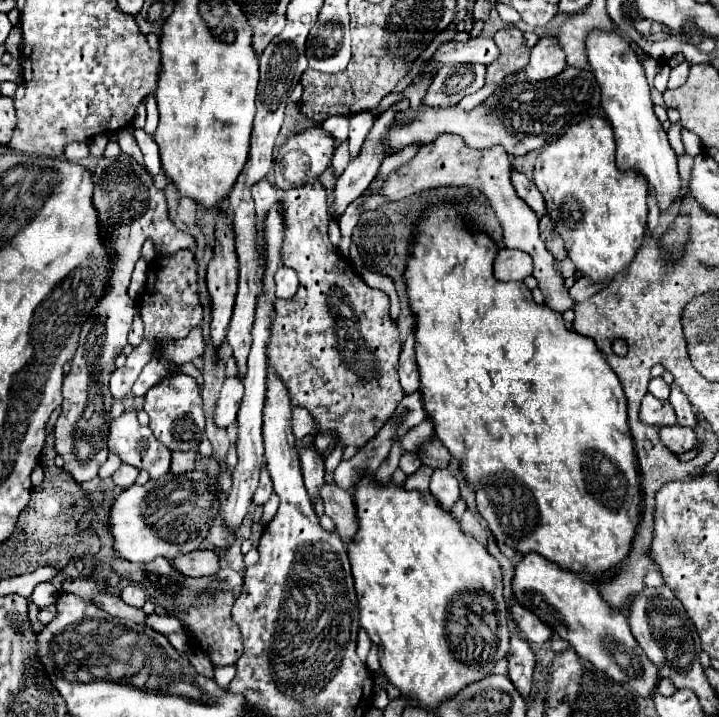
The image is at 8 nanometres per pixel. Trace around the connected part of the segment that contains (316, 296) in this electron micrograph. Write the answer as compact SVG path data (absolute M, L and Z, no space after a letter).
M311 180L311 184L305 184L303 188L291 188L291 190L279 192L279 202L283 204L283 216L285 216L283 224L287 224L287 232L285 232L283 248L281 248L281 262L283 262L283 266L293 268L297 272L299 290L297 290L297 296L289 302L287 300L275 300L275 318L271 324L271 340L269 340L269 366L285 382L285 386L291 394L291 404L307 408L315 416L321 432L329 432L331 436L335 436L337 442L345 442L347 446L349 444L363 446L367 440L371 440L375 436L375 424L385 424L387 416L391 416L391 410L395 408L395 400L403 400L403 390L401 390L399 376L397 376L397 360L399 360L399 352L401 352L401 338L399 338L399 330L397 330L395 322L389 316L389 298L385 292L369 288L359 278L359 274L353 270L353 266L349 262L345 264L345 258L341 258L337 248L329 242L329 238L327 238L327 226L329 226L327 192L319 180Z

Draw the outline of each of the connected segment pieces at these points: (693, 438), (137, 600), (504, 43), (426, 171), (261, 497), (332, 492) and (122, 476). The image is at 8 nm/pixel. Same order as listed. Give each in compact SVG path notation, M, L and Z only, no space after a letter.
M667 426L659 430L663 444L673 452L673 454L683 454L689 450L701 450L701 444L697 440L697 434L693 428L683 428L683 426Z
M129 584L123 590L121 598L123 598L123 602L127 602L129 606L135 606L135 608L143 608L143 604L145 604L145 592L135 584Z
M507 24L507 28L495 34L495 42L501 48L501 56L497 62L487 66L487 80L501 84L511 72L519 72L529 62L529 48L523 38L523 30L515 24Z
M443 134L437 140L433 140L427 146L421 146L419 152L399 166L395 172L391 172L383 186L375 192L365 192L361 198L361 208L363 210L377 210L389 202L403 200L415 192L427 190L427 188L437 188L437 186L475 186L483 190L503 226L503 242L507 248L517 248L527 252L533 258L533 276L539 282L539 288L545 296L545 304L549 308L555 308L557 312L567 312L575 306L575 302L569 296L569 288L565 286L563 276L559 276L557 260L553 254L547 250L545 242L539 236L539 217L527 204L517 196L513 184L511 184L511 164L509 156L501 146L493 146L487 150L475 150L469 148L459 136L453 134Z
M263 468L263 472L261 472L261 482L259 482L259 488L257 488L257 492L255 492L253 502L255 502L257 506L263 506L263 504L269 500L271 492L273 492L273 482L271 482L271 478L269 478L267 468Z
M325 482L323 490L319 492L319 498L325 504L325 514L335 520L337 534L343 540L351 540L357 530L353 496L349 492L343 492L335 482Z
M121 464L111 478L113 478L113 482L115 482L119 488L129 488L131 484L135 484L137 468L135 468L135 466L129 466L129 464Z

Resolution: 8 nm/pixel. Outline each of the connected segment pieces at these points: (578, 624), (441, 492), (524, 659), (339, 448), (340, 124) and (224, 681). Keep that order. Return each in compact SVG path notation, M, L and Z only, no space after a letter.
M531 552L525 554L525 558L515 568L513 596L525 608L537 614L553 632L565 638L581 658L589 660L609 678L631 684L641 698L651 698L651 692L659 682L655 664L651 664L651 660L647 660L645 652L639 648L629 630L627 618L605 604L591 582L573 572L561 570L555 562L549 562L543 556Z
M437 468L431 476L431 484L429 490L433 492L433 496L439 500L439 504L443 504L443 508L451 510L451 506L455 504L455 500L459 498L459 486L455 476L449 474L447 468Z
M511 634L509 644L511 646L507 652L507 662L509 662L507 676L515 684L517 692L527 698L531 692L531 678L533 678L533 670L535 670L535 654L531 650L531 644L519 634Z
M338 444L335 446L332 453L325 458L324 467L326 472L334 472L334 470L337 468L337 465L339 465L342 461L344 449L344 445Z
M331 116L321 124L325 132L331 132L331 136L335 136L335 148L347 140L347 124L349 120L345 116Z
M235 664L223 666L223 668L215 668L215 682L217 682L219 686L227 688L233 678L235 678Z

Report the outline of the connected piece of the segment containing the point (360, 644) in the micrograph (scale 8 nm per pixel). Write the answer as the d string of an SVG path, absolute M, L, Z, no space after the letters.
M359 632L359 640L357 640L357 654L359 654L359 658L361 658L363 662L365 662L365 658L367 658L369 650L371 650L371 640L369 640L369 636L367 636L365 632Z

